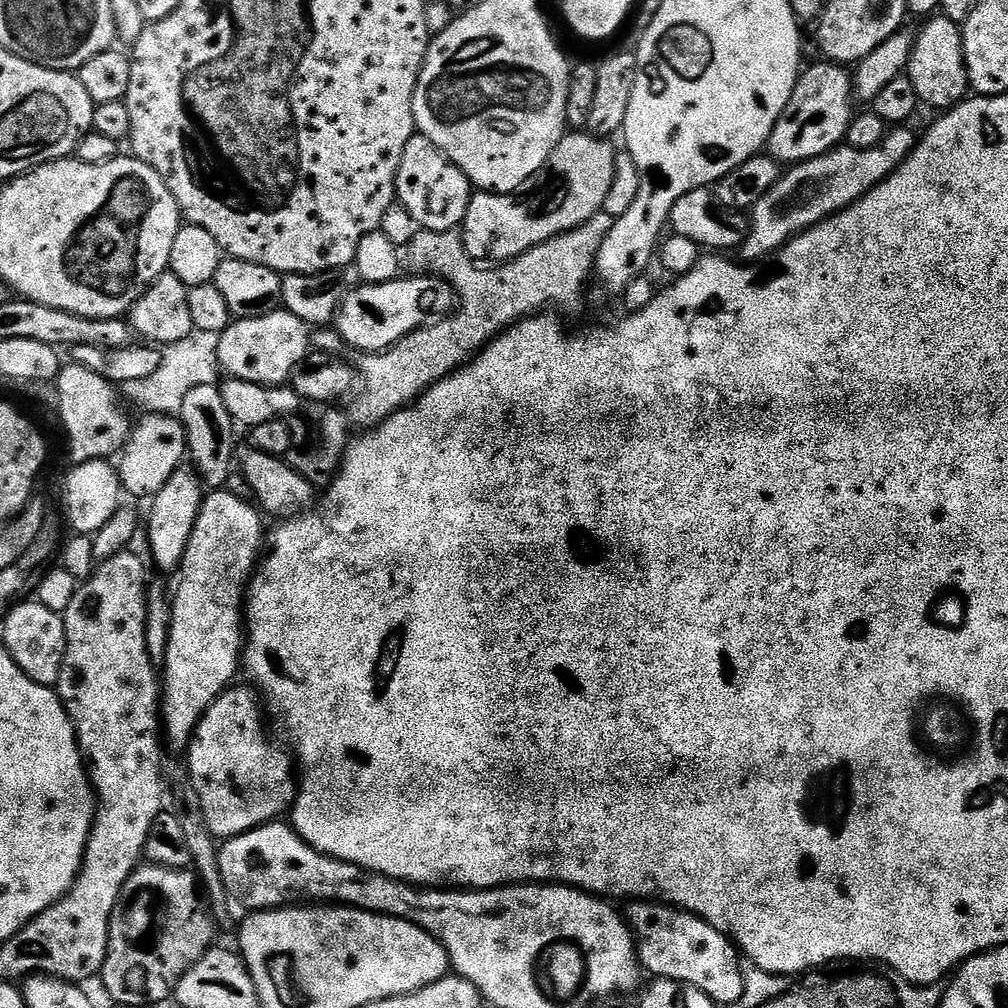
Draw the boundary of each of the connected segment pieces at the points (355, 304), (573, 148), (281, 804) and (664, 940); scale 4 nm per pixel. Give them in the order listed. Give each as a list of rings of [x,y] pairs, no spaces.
[[[431,274],[411,275],[381,284],[361,283],[360,288],[345,295],[336,313],[334,328],[349,349],[357,348],[355,351],[360,354],[385,352],[425,324],[456,311],[456,291],[449,284]]]
[[[584,130],[569,131],[544,164],[543,179],[539,181],[537,192],[524,196],[477,191],[462,225],[464,248],[472,259],[477,262],[513,260],[558,234],[582,226],[586,218],[601,212],[610,182],[614,182],[617,154],[617,149],[608,144],[611,143],[607,139]]]
[[[229,687],[204,711],[200,725],[186,749],[188,772],[192,775],[191,791],[195,792],[200,803],[200,817],[204,820],[205,828],[216,838],[237,836],[249,832],[259,824],[267,824],[283,817],[280,815],[283,812],[285,815],[291,809],[294,793],[298,788],[294,776],[292,780],[294,760],[289,749],[279,748],[274,741],[268,740],[267,734],[263,732],[260,712],[252,701],[253,693],[236,687]]]
[[[632,902],[626,911],[626,923],[636,943],[636,958],[649,977],[677,980],[706,993],[717,1006],[735,1006],[742,998],[744,968],[738,949],[693,912],[665,906],[659,902]]]

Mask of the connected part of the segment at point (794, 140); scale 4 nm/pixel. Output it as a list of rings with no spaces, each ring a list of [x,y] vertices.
[[[819,62],[813,68],[805,67],[800,73],[800,79],[794,86],[794,94],[790,94],[790,102],[786,102],[786,110],[778,118],[774,130],[766,145],[767,155],[784,166],[801,164],[803,160],[813,160],[822,154],[841,147],[845,143],[848,127],[852,125],[854,115],[854,93],[852,78],[847,67],[831,62]]]

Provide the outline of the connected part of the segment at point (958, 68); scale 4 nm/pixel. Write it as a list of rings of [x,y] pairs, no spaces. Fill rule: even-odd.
[[[943,14],[933,15],[921,24],[924,25],[916,32],[914,50],[910,54],[906,74],[910,82],[914,82],[914,90],[918,90],[921,105],[928,107],[929,104],[932,108],[940,108],[939,110],[955,108],[970,92],[961,25],[954,23]]]

